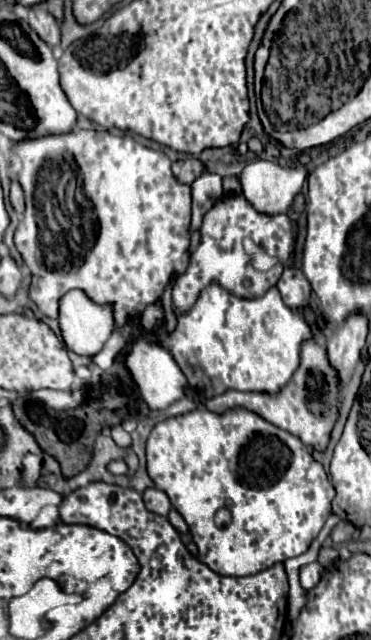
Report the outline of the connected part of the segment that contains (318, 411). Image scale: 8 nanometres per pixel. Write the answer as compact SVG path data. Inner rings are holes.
M315 337L305 341L301 347L301 365L293 373L291 381L277 393L243 393L243 391L225 391L217 397L205 401L205 407L213 413L223 413L233 407L245 407L275 427L289 431L299 437L305 445L311 445L323 451L329 443L329 433L337 421L337 399L339 399L339 381L337 371L329 365L327 353L321 345L317 345Z

